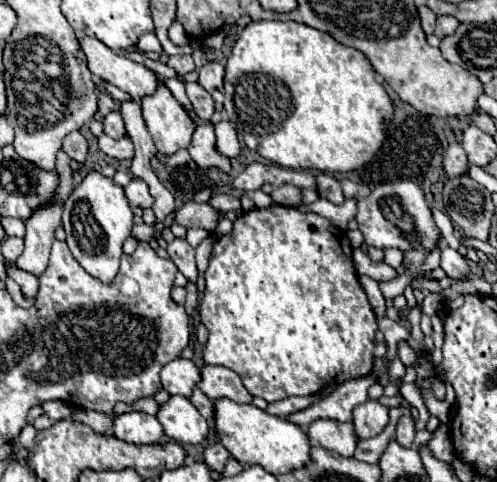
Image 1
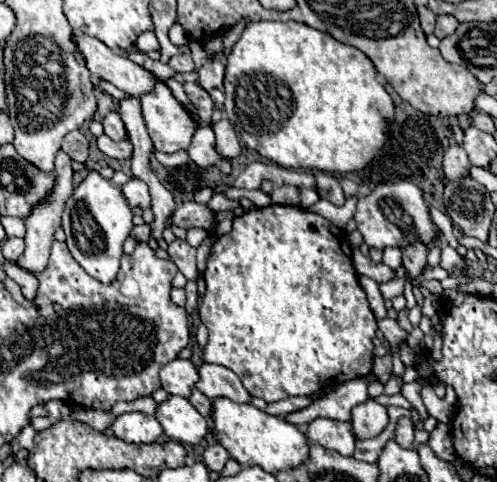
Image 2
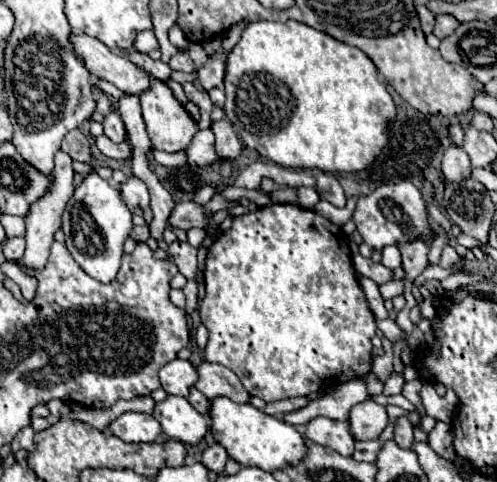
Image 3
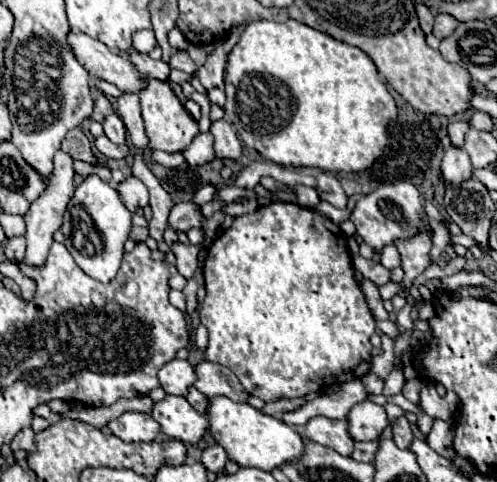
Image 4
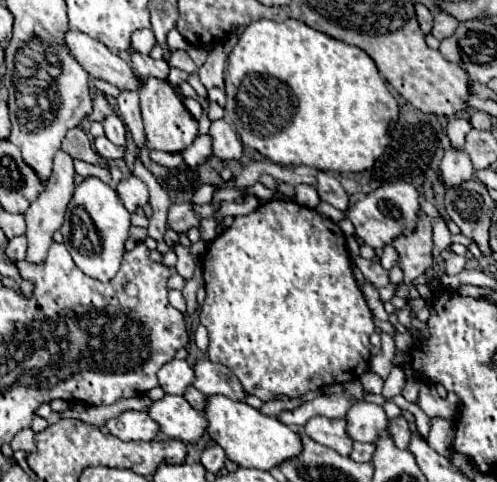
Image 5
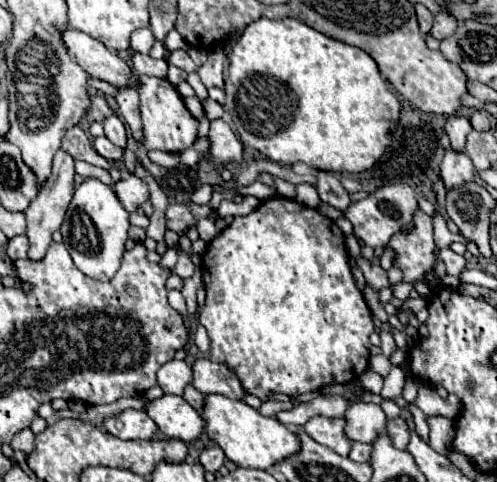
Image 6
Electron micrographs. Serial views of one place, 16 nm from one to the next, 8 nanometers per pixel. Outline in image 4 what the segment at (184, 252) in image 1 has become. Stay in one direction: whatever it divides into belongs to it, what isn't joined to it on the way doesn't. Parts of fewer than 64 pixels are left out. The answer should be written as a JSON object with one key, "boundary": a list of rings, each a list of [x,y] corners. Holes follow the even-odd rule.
{"boundary":[[[174,242],[170,246],[170,252],[176,256],[176,268],[184,278],[192,278],[198,268],[197,255],[204,248],[203,242],[198,245],[182,244]]]}

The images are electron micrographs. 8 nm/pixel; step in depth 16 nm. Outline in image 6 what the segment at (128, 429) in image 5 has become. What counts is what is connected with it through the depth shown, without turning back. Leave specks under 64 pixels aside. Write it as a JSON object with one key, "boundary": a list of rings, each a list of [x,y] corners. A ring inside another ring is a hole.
{"boundary":[[[124,410],[116,418],[108,418],[104,428],[120,440],[150,440],[158,432],[156,422],[142,410]]]}

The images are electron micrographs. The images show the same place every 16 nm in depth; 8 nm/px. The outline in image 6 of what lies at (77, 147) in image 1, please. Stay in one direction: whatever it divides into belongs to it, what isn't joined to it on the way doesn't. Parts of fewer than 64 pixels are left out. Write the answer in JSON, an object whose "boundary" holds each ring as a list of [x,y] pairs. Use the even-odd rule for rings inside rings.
{"boundary":[[[70,128],[62,140],[62,150],[68,152],[74,160],[84,160],[90,162],[94,166],[102,166],[102,168],[112,168],[112,164],[106,158],[100,158],[90,144],[90,138],[84,134],[82,128]]]}

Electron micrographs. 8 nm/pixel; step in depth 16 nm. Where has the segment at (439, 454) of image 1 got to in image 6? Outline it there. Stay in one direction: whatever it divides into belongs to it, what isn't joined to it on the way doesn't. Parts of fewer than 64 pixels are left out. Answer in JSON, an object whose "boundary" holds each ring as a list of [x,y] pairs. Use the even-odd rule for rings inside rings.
{"boundary":[[[430,416],[430,418],[428,418],[428,424],[430,424],[428,444],[430,444],[438,454],[448,456],[448,452],[450,452],[450,448],[452,448],[454,420],[442,418],[442,416]]]}

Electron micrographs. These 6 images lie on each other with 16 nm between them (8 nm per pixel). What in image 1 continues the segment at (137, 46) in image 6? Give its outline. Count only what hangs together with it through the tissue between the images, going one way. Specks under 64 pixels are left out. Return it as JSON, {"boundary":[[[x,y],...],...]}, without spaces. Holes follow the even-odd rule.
{"boundary":[[[152,32],[140,36],[140,40],[138,40],[138,48],[144,50],[144,52],[158,52],[158,54],[160,54],[160,42],[158,42],[156,34],[152,34]]]}

